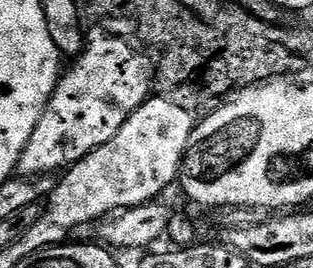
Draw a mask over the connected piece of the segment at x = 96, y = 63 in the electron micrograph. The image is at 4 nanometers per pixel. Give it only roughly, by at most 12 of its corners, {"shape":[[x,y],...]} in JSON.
{"shape":[[90,32],[61,73],[17,175],[104,146],[156,84],[126,40]]}

